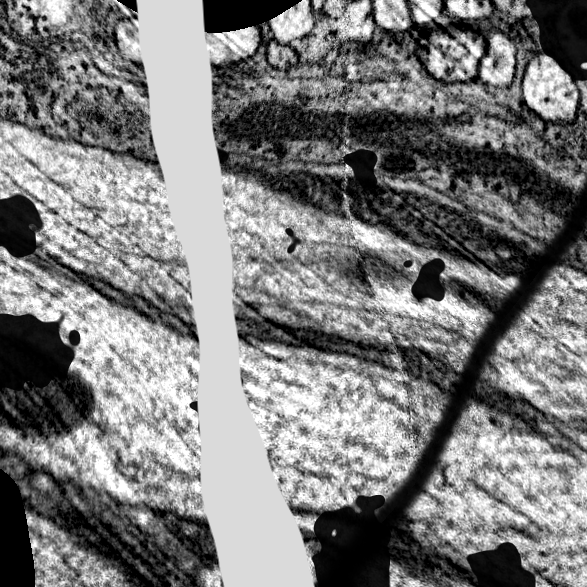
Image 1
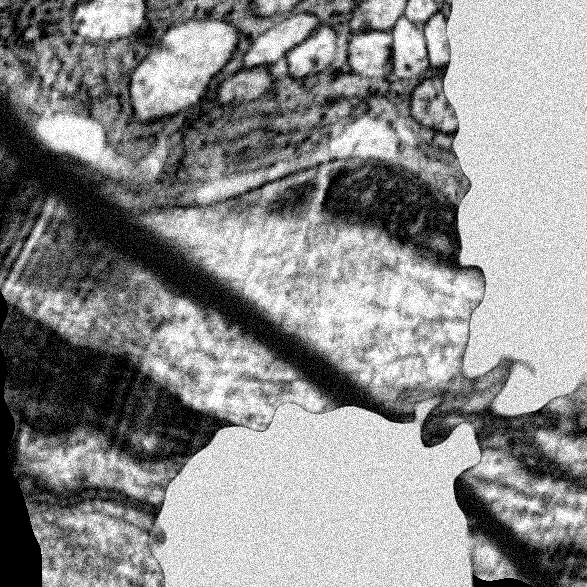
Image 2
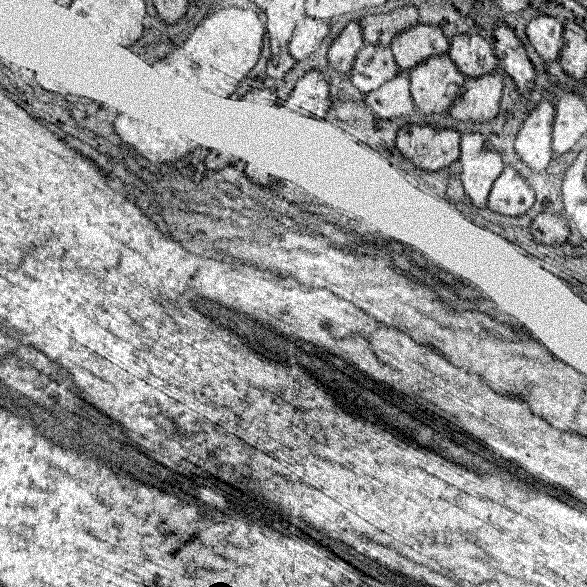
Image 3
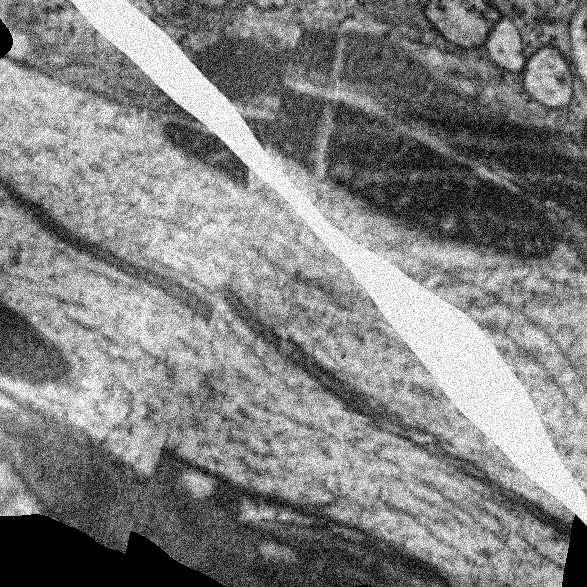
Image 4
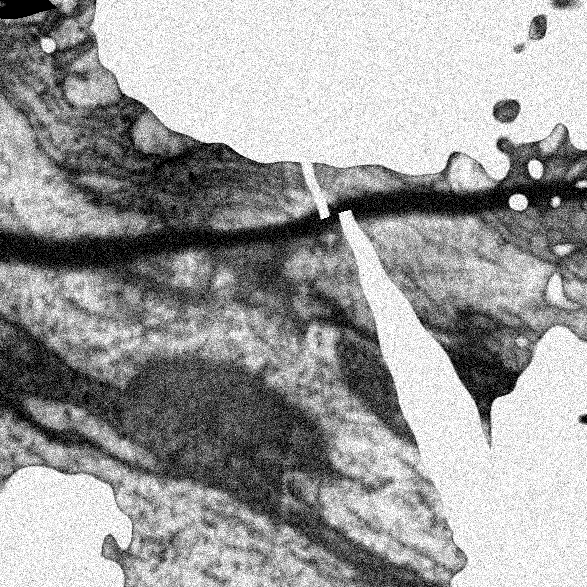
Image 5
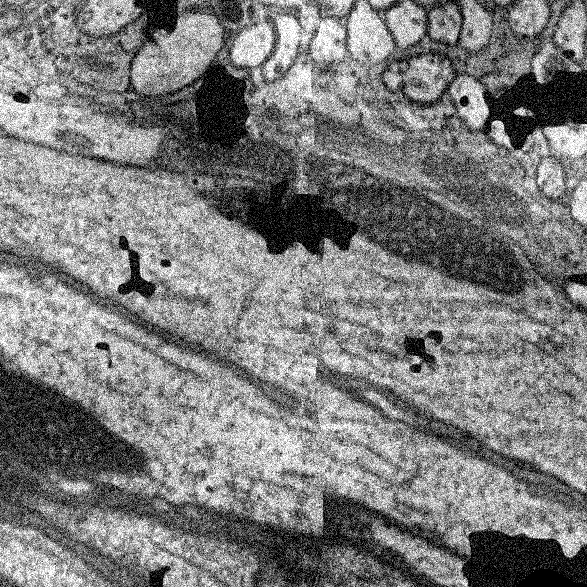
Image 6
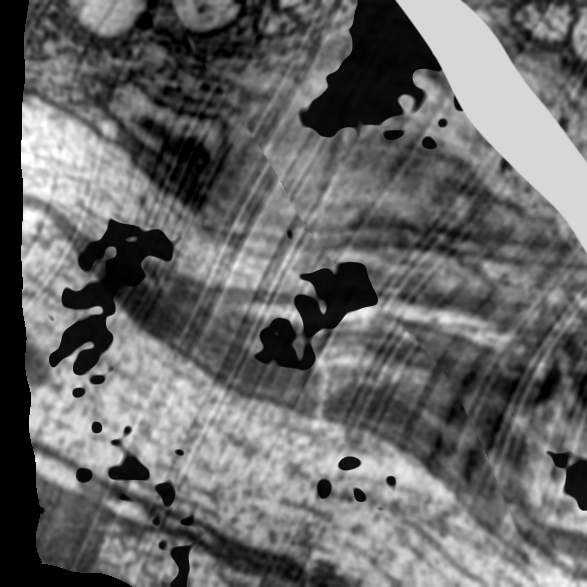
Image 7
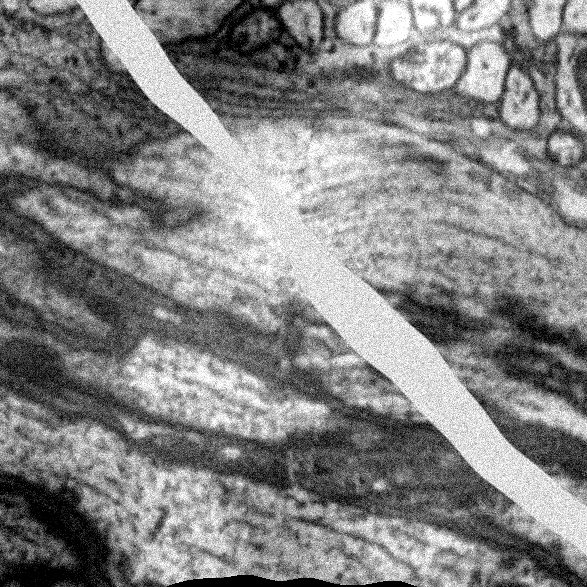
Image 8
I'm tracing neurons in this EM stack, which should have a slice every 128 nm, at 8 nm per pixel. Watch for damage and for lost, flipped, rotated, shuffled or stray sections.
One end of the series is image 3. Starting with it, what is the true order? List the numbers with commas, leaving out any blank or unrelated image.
3, 5, 8, 2, 6, 4, 1, 7

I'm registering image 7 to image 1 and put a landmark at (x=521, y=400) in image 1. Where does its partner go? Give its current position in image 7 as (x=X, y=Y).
(x=499, y=513)

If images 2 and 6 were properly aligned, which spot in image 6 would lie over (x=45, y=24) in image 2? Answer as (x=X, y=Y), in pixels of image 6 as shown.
(x=47, y=28)

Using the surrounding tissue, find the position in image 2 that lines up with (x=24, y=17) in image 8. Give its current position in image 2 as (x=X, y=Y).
(x=58, y=73)

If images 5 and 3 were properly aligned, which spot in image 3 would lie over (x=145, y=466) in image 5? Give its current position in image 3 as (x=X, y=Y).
(x=147, y=491)

